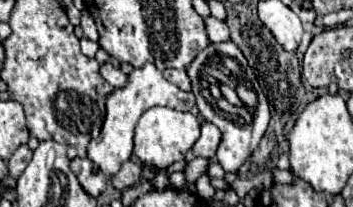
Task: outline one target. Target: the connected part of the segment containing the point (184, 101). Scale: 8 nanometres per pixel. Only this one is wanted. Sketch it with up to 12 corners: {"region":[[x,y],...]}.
{"region":[[153,63],[107,95],[101,133],[87,147],[107,177],[131,157],[133,129],[155,105],[191,111],[193,93]]}

